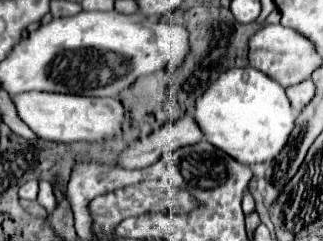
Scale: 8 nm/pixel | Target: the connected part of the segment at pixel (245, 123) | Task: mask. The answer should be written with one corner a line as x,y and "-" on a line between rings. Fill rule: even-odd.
252,66
224,72
196,100
196,122
202,128
206,140
248,166
276,158
282,146
286,146
290,140
294,118
296,112
292,110
284,88

